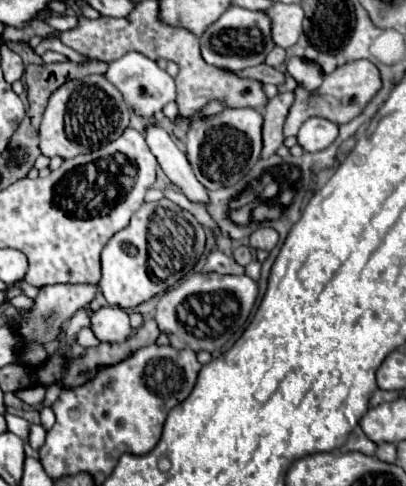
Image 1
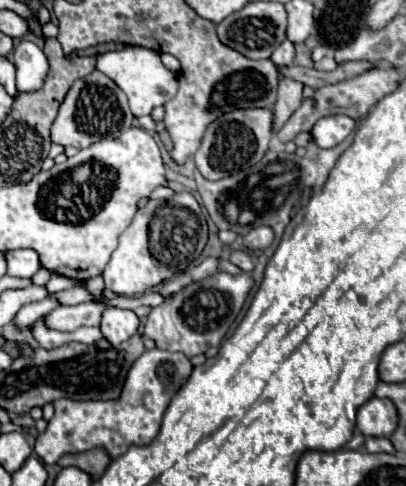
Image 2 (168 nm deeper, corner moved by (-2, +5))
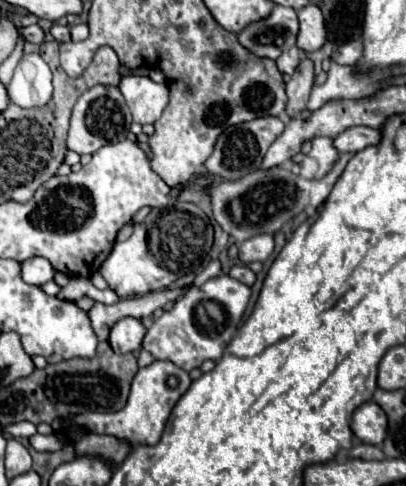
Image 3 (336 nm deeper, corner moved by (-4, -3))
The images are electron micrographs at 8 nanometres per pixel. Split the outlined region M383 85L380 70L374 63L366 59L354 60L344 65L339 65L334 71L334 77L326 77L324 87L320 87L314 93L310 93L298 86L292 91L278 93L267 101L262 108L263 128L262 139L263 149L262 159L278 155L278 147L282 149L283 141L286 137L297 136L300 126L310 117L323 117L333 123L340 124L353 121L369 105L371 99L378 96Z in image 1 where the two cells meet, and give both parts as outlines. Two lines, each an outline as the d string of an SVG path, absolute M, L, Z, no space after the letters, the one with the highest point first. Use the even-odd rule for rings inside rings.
M366 59L354 60L344 65L339 65L334 71L334 77L326 77L324 87L320 87L314 93L310 93L298 86L293 91L295 94L294 104L290 106L287 119L283 125L284 137L297 136L300 126L310 117L323 117L333 123L340 124L353 121L369 105L371 99L378 96L383 85L380 70L374 63Z
M292 91L278 93L272 99L267 101L266 106L262 108L263 128L262 139L263 149L261 152L262 159L278 155L278 147L282 149L283 125L290 111L290 106L294 104L295 94Z

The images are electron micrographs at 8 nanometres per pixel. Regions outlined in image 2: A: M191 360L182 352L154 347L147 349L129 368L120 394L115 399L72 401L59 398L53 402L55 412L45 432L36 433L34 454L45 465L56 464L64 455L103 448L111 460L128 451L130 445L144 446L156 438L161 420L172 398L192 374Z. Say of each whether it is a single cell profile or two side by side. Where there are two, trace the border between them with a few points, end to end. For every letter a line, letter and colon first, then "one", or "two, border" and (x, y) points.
A: one

